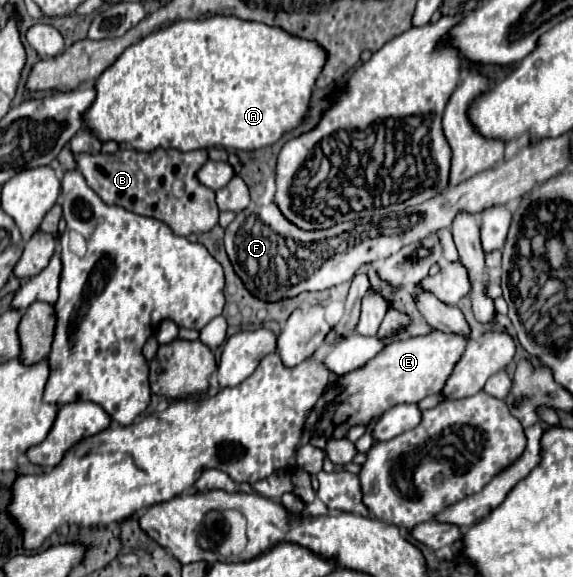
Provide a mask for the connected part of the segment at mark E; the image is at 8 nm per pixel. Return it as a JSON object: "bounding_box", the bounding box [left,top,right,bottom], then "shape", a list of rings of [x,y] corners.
{"bounding_box":[311,331,467,439],"shape":[[[433,331],[423,337],[411,337],[407,341],[387,345],[363,367],[339,375],[337,379],[333,379],[333,383],[325,387],[325,391],[329,391],[335,385],[341,391],[335,395],[331,403],[327,403],[311,435],[319,435],[325,439],[341,439],[347,437],[351,427],[369,425],[395,405],[419,403],[423,397],[439,393],[445,385],[445,379],[451,375],[457,359],[461,359],[465,343],[467,339],[461,335]]]}

